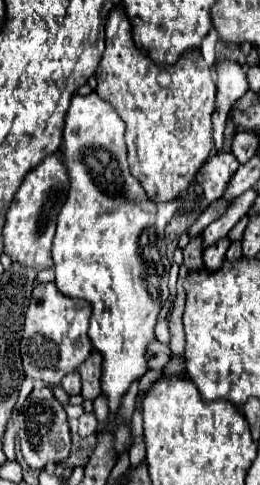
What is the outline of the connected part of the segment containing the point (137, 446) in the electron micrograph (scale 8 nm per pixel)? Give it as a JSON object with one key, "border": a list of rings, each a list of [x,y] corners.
{"border":[[[143,441],[134,442],[129,450],[129,460],[131,468],[138,466],[145,459],[146,449]]]}

